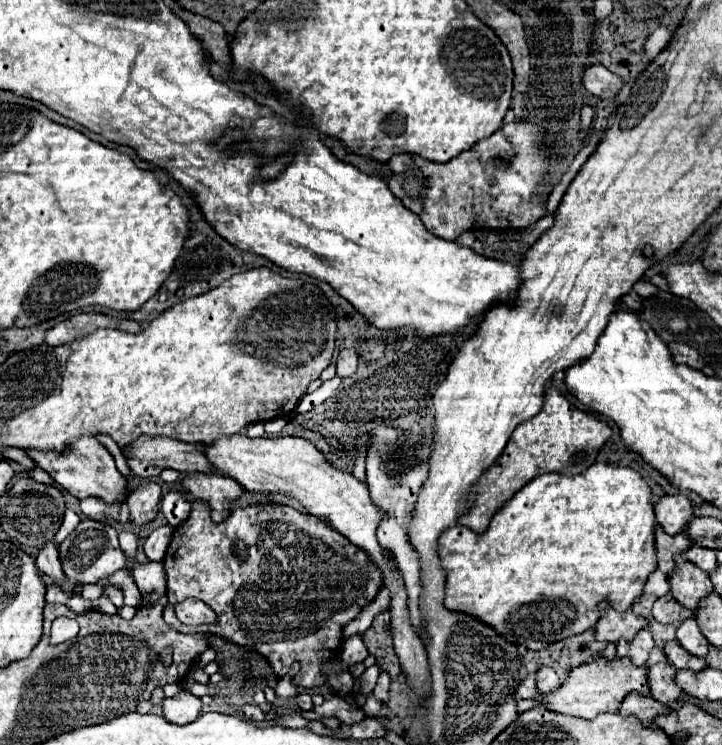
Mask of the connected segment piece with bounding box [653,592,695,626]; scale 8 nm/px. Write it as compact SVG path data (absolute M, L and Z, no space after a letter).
M667 592L667 594L661 596L661 598L657 598L655 604L653 604L653 618L655 618L657 622L663 622L663 624L675 624L675 626L679 626L685 618L689 618L689 616L693 616L693 614L695 614L695 612L689 610L689 608L685 608L685 606L681 606L681 604L671 596L671 592Z

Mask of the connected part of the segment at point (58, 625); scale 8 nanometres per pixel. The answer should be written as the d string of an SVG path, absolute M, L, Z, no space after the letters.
M61 616L53 622L51 626L51 644L59 644L59 642L67 642L71 638L75 638L79 632L79 624L73 618Z

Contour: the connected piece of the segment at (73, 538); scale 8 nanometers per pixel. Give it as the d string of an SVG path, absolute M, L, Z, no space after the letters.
M81 520L79 526L69 534L69 538L59 546L63 572L73 578L79 586L81 584L97 584L99 578L113 574L129 564L125 552L119 548L117 530L111 524L97 522L97 520Z

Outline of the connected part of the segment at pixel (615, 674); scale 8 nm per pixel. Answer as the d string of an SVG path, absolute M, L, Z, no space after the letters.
M599 658L599 660L573 668L569 678L561 684L559 690L555 690L551 694L541 694L541 696L537 696L537 700L547 704L547 708L553 712L591 720L601 712L617 712L623 698L631 692L651 694L647 688L647 666L637 666L637 664L631 664L629 660L621 660L621 658L613 658L613 660Z

